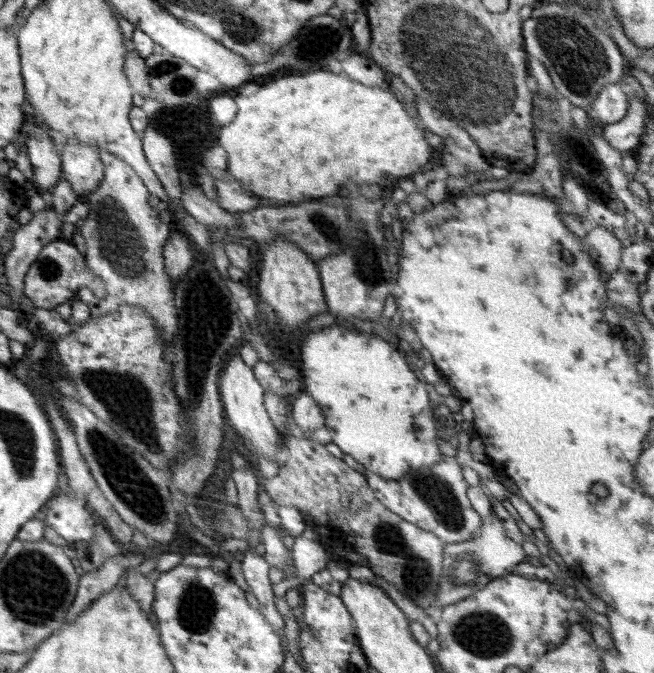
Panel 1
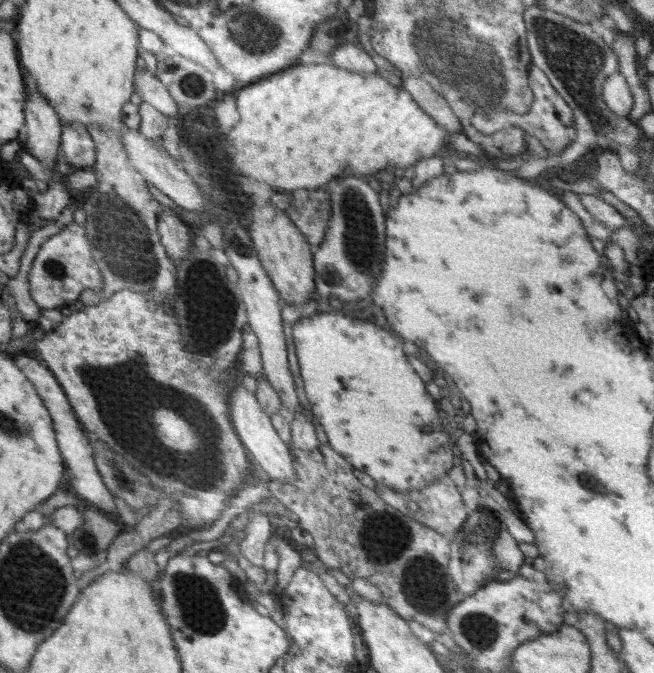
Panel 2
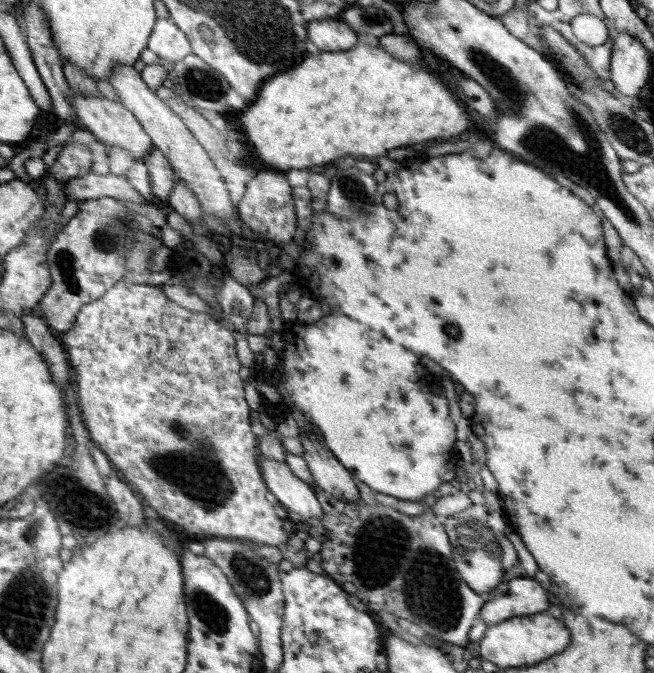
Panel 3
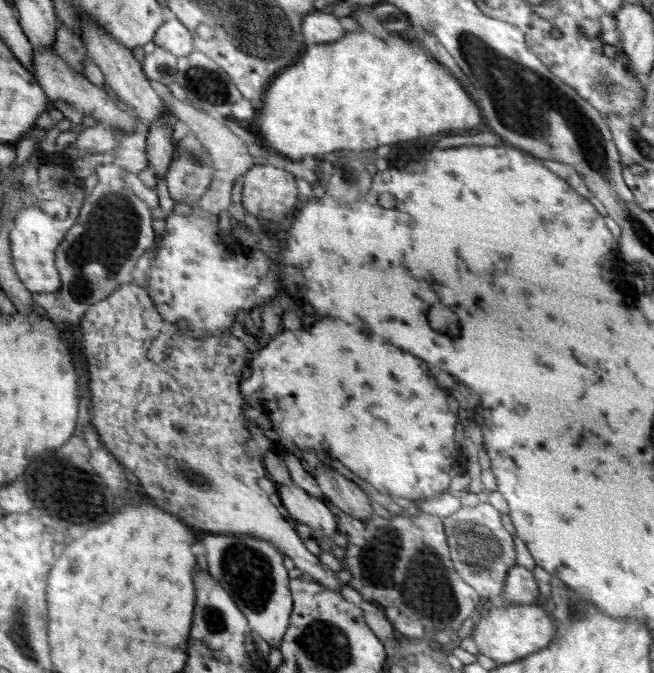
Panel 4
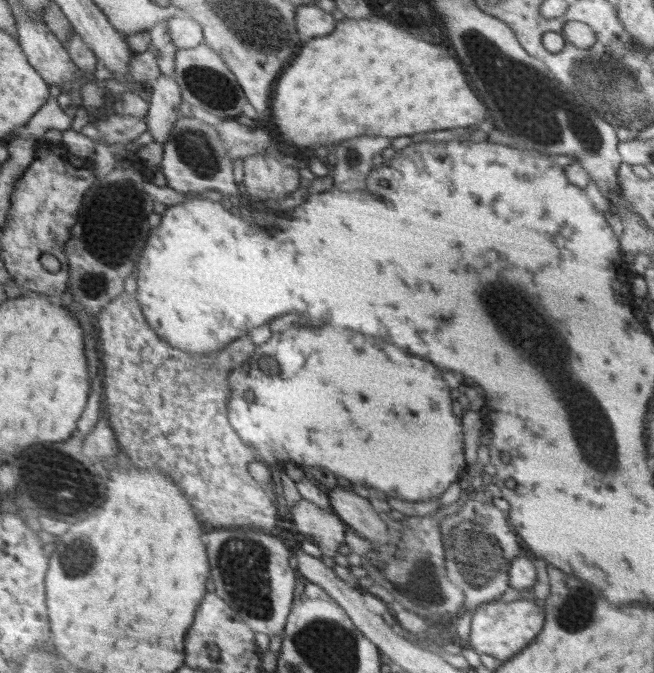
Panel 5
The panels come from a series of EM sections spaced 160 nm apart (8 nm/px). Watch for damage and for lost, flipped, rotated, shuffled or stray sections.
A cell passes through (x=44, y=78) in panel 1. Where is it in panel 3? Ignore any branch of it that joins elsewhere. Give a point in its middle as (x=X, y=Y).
(x=100, y=8)

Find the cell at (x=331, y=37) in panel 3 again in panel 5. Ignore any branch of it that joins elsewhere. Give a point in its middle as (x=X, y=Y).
(x=313, y=22)

